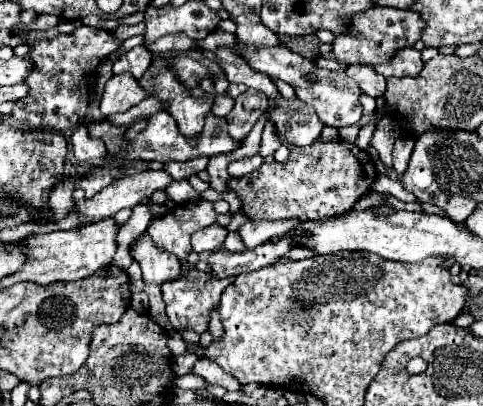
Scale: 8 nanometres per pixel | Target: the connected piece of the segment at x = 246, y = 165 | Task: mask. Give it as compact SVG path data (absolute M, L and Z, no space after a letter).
M260 154L242 158L242 160L234 160L234 162L230 162L230 166L228 166L228 174L230 174L230 176L244 176L244 174L248 174L250 170L256 170L260 164L262 164L262 156L260 156Z

